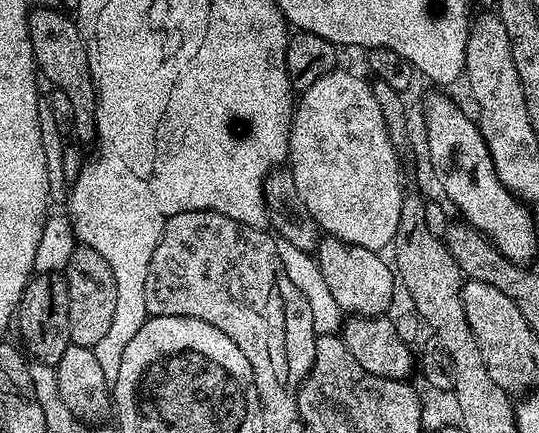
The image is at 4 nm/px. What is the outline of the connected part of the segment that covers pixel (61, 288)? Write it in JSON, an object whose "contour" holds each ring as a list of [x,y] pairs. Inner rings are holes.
{"contour":[[[37,271],[29,280],[20,299],[18,324],[20,336],[24,339],[23,347],[35,363],[55,366],[72,339],[70,338],[70,294],[63,275],[56,272]]]}

